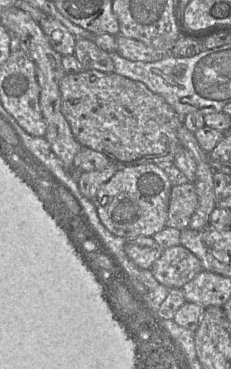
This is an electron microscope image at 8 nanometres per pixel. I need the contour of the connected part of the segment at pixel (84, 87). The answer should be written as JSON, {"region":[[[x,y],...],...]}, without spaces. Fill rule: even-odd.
{"region":[[[83,70],[66,74],[60,83],[62,113],[70,124],[72,133],[82,147],[88,147],[105,154],[118,167],[140,164],[171,164],[181,148],[177,130],[182,118],[159,95],[153,93],[142,82],[115,72],[105,73],[98,70]]]}

